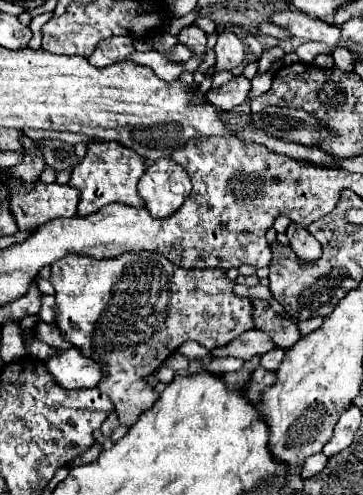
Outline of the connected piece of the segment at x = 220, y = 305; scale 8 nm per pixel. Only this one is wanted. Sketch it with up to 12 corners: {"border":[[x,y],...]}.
{"border":[[159,253],[53,263],[55,325],[125,427],[185,341],[255,325],[225,271]]}

